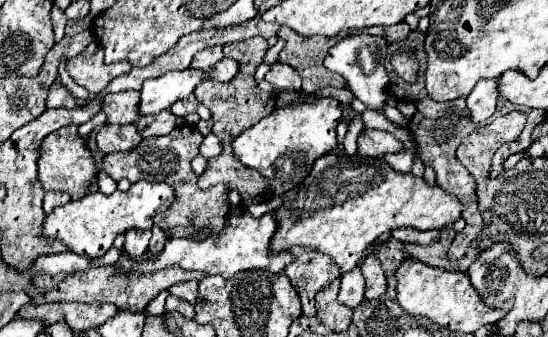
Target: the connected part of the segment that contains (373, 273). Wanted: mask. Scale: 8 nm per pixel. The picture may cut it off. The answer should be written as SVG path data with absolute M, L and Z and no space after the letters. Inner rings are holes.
M369 256L363 264L361 264L361 272L367 280L367 292L365 298L367 300L375 300L379 298L385 290L387 290L387 278L385 272L381 268L381 262L375 256Z

